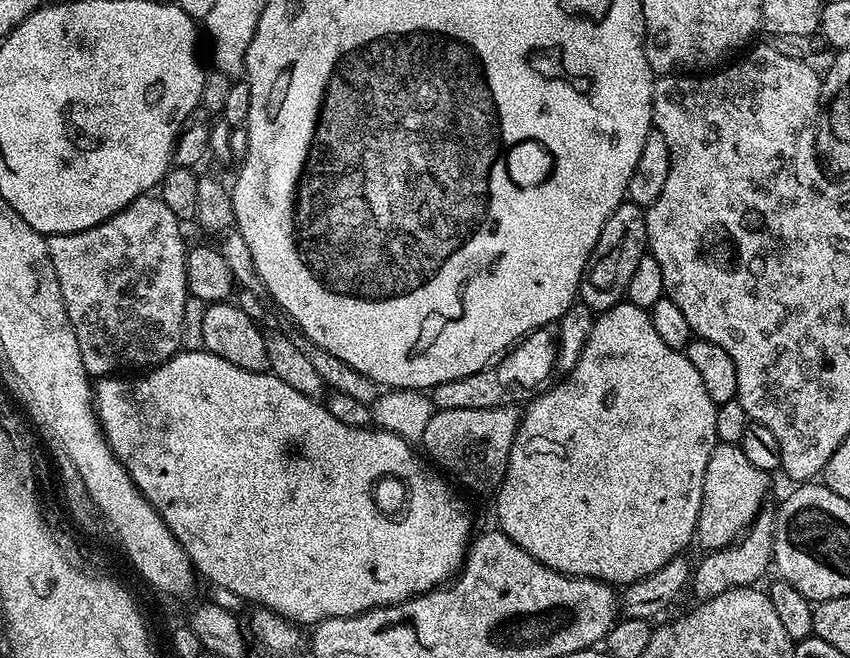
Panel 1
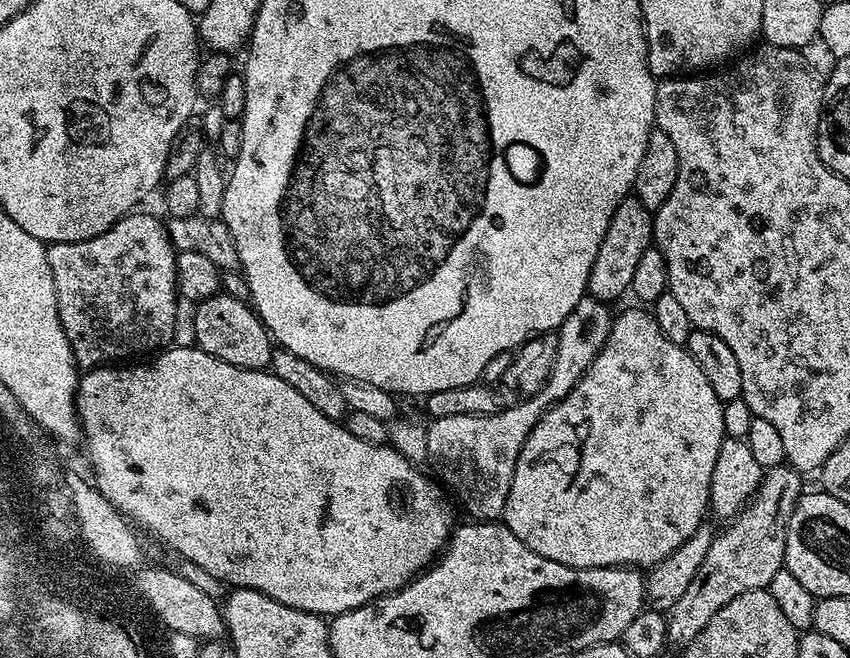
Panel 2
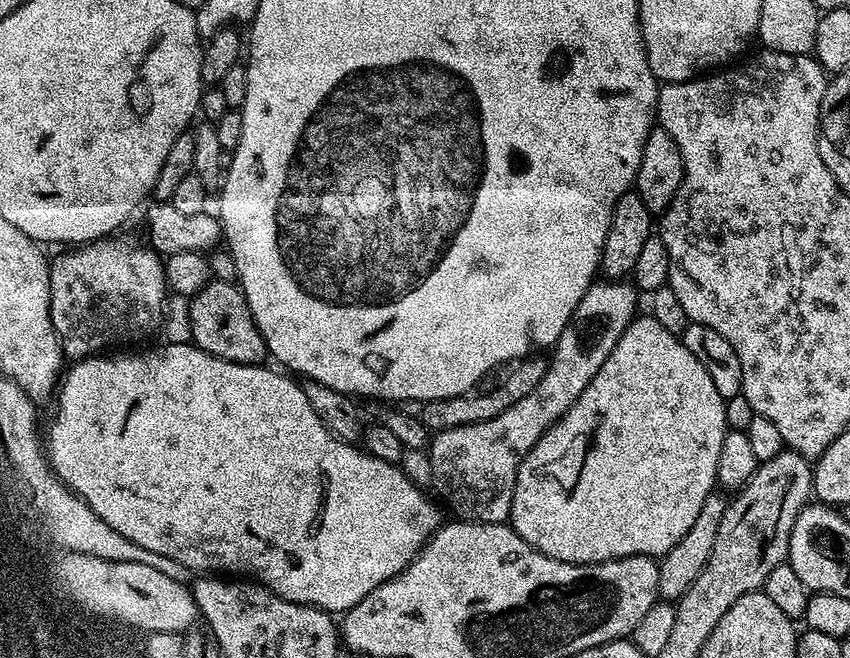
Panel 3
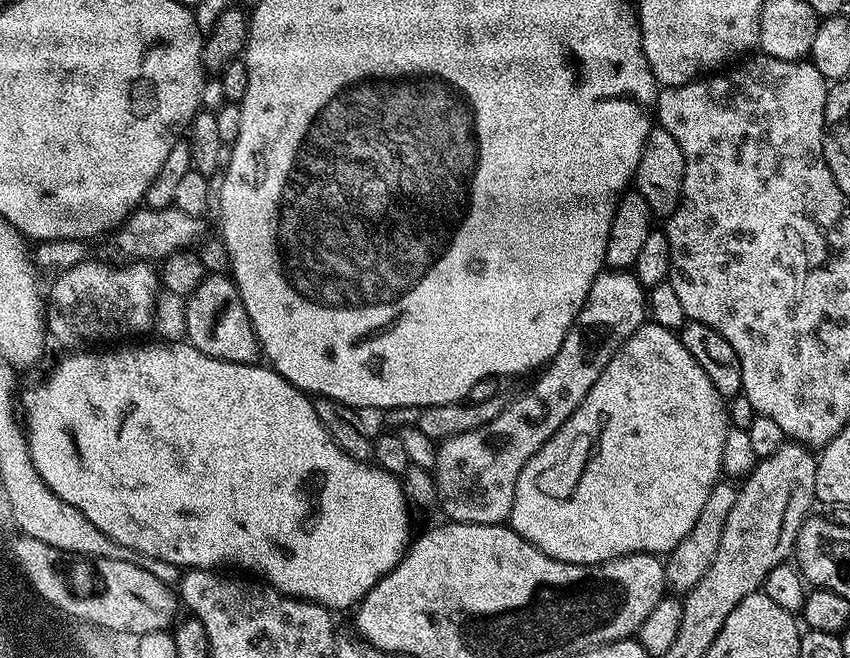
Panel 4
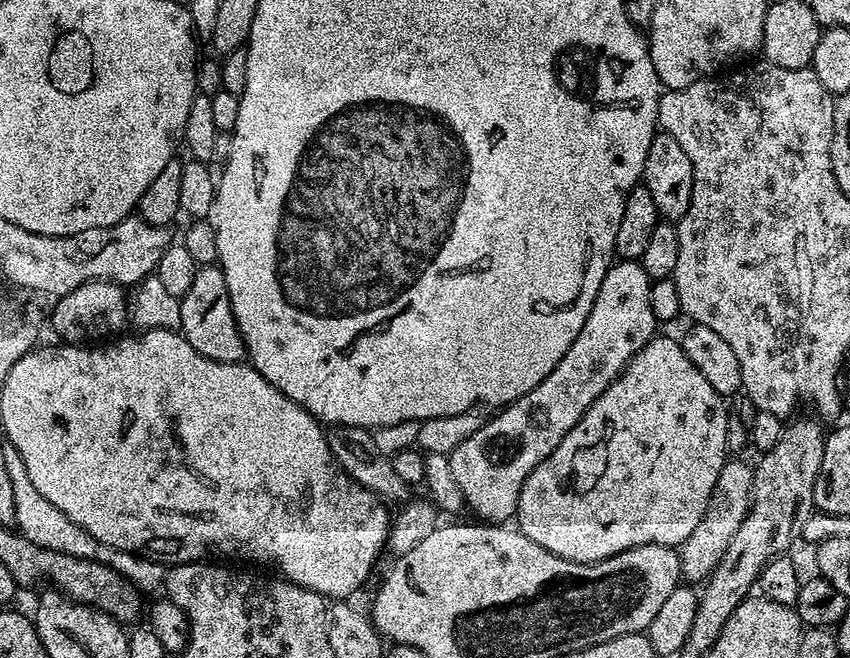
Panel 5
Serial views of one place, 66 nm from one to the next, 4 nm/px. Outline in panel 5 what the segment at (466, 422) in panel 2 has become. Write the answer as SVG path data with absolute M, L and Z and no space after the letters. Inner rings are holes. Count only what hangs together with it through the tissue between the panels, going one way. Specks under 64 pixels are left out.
M617 259L608 273L602 278L602 286L598 286L598 294L594 298L594 306L582 326L578 330L578 338L566 350L562 362L554 366L554 370L534 390L530 390L522 398L518 398L512 404L505 404L495 413L493 418L485 419L482 430L478 434L470 434L462 446L458 446L447 457L446 463L450 466L450 474L454 474L454 482L458 486L460 495L467 507L472 508L473 517L484 522L503 525L511 521L516 515L518 498L526 478L549 456L570 434L572 427L579 422L582 414L590 410L590 406L606 391L611 384L620 376L621 370L626 367L657 335L658 322L654 318L654 310L650 310L650 286L652 281L648 279L646 270L635 260Z

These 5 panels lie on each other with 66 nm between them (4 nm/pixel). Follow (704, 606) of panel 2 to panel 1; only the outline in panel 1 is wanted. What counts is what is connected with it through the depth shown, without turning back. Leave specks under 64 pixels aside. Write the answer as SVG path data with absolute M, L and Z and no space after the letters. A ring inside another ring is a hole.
M761 511L760 515L748 525L746 531L739 538L732 541L725 548L709 551L708 556L700 565L695 565L690 576L690 592L697 596L697 601L713 600L731 588L747 588L755 585L756 580L764 576L767 568L773 567L772 547L774 546L774 516L771 511Z

